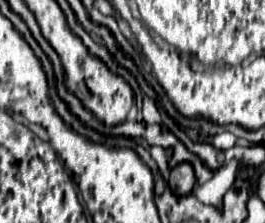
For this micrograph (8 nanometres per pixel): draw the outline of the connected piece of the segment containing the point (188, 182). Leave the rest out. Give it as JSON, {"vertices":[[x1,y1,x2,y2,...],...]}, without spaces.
{"vertices":[[181,162,177,164,173,170,171,170,171,176,169,176,169,186,171,190,177,194,177,196,185,196,191,192,195,184,195,172,191,168,189,162]]}

